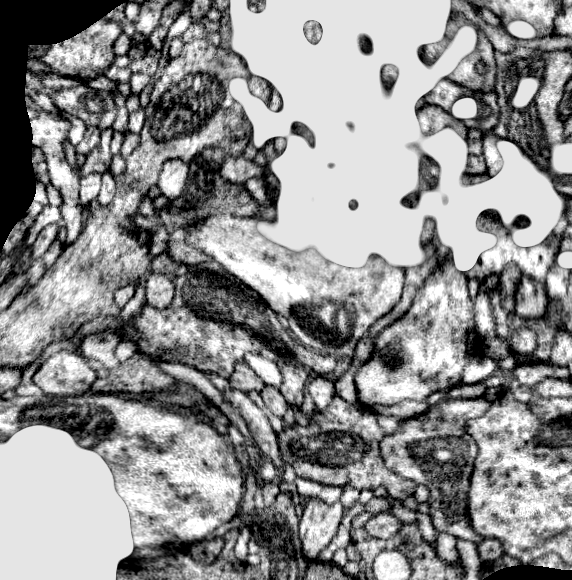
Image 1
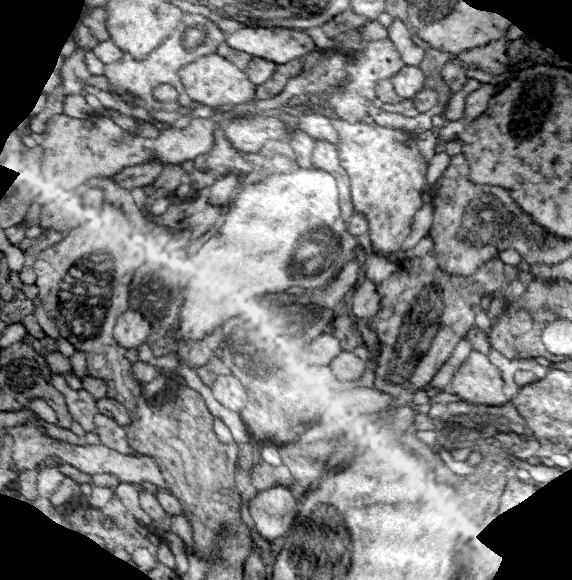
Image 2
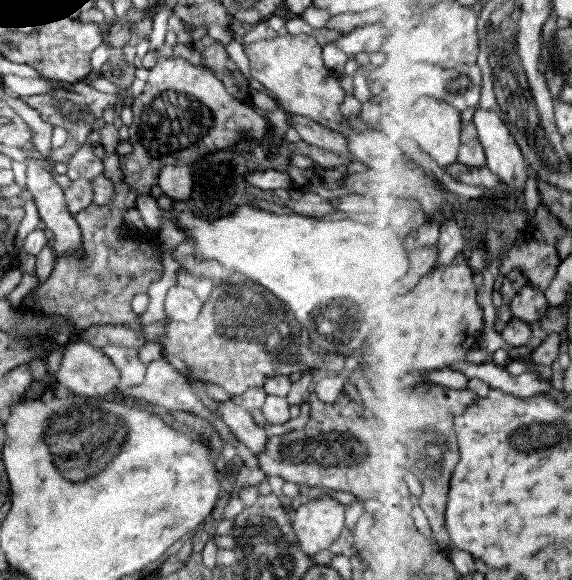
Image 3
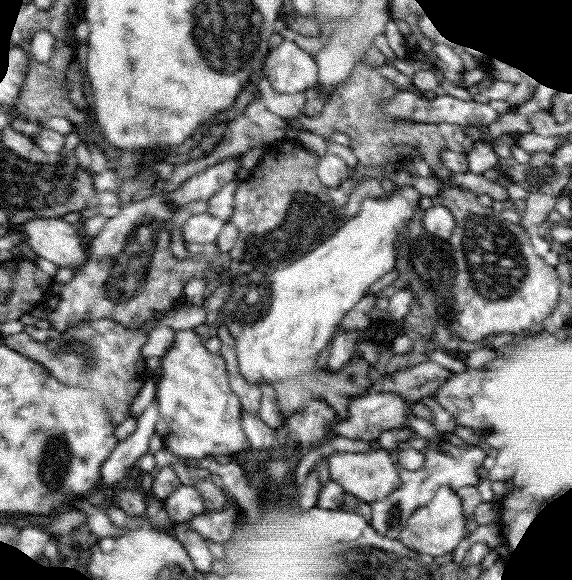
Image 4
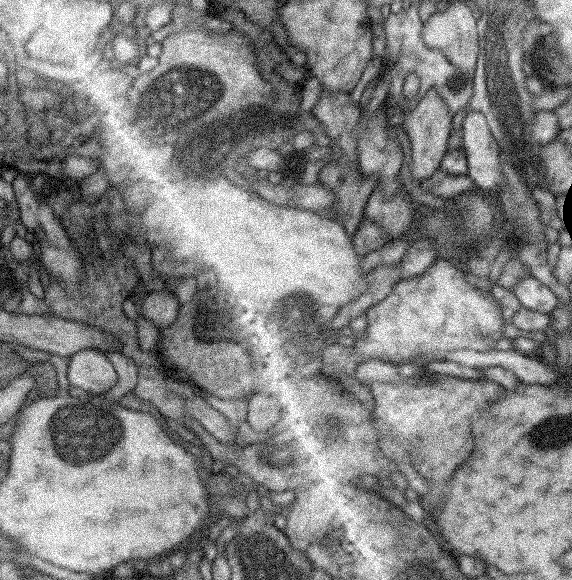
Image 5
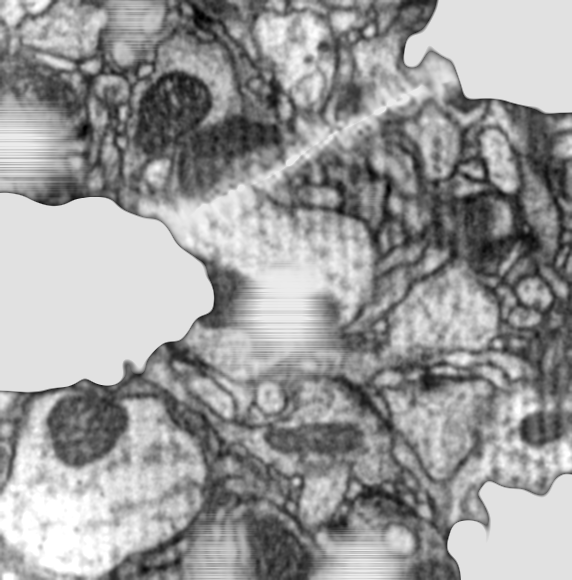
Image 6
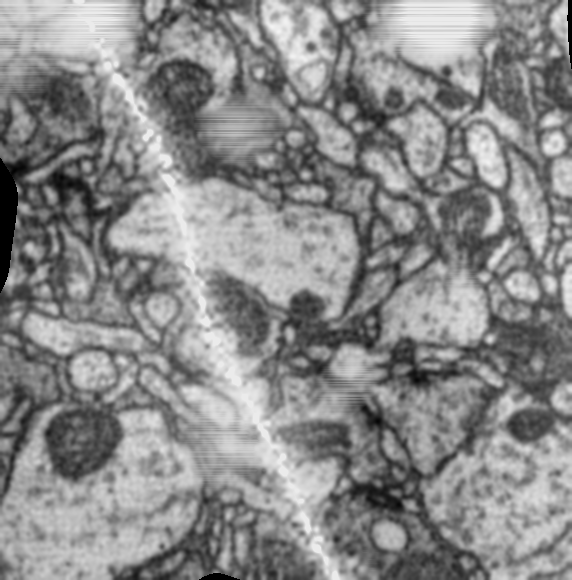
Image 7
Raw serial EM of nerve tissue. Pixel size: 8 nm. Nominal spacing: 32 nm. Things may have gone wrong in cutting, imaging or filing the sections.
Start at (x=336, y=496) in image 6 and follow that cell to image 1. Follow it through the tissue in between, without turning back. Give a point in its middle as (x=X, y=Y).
(x=319, y=525)

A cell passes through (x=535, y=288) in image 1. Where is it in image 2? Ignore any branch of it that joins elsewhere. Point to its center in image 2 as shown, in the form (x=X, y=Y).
(x=408, y=82)

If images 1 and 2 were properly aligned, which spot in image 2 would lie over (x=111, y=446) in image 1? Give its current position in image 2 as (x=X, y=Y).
(x=356, y=520)

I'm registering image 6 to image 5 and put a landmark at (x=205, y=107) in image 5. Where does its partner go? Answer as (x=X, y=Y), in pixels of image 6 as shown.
(x=196, y=119)

